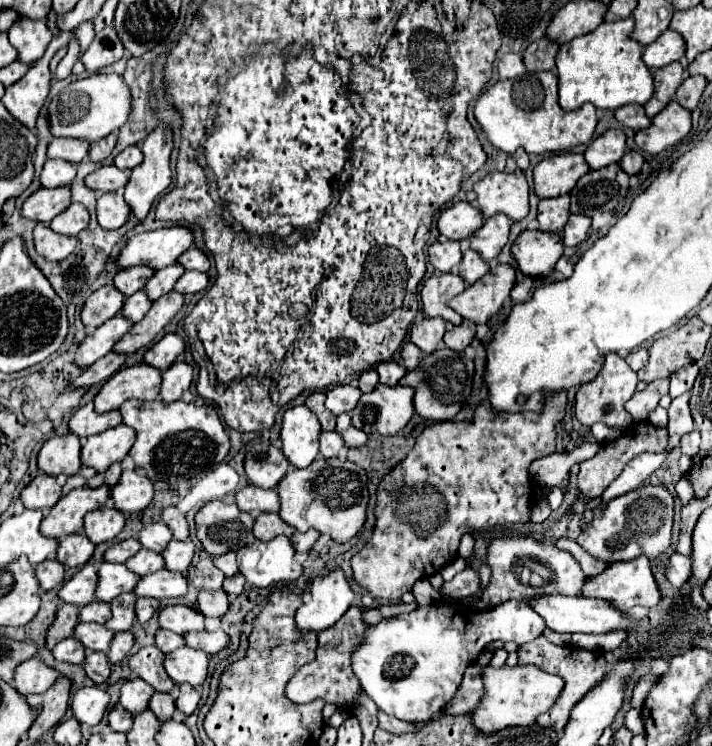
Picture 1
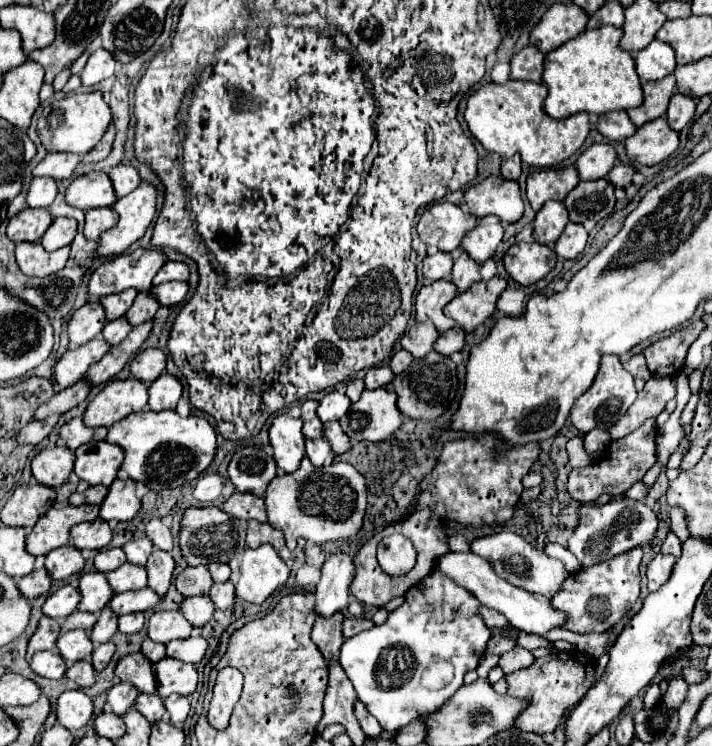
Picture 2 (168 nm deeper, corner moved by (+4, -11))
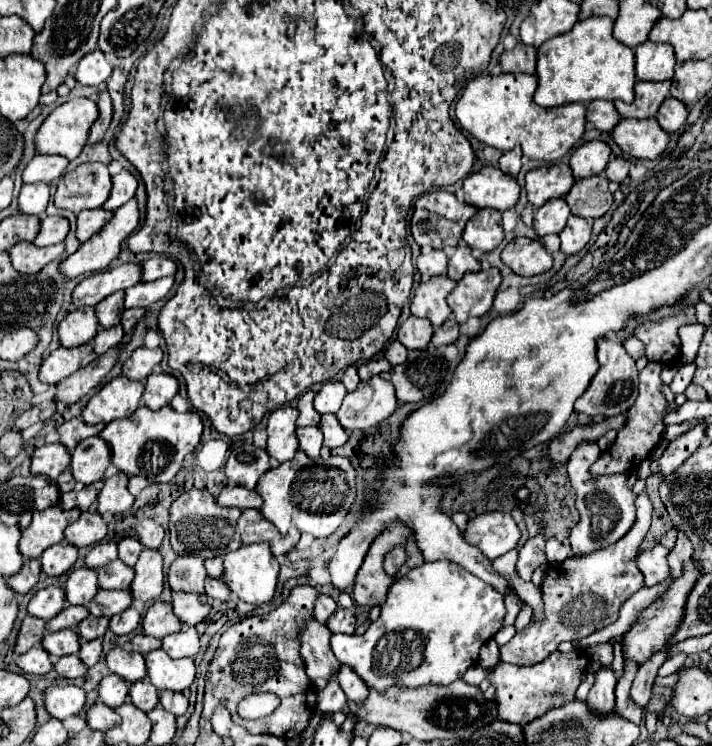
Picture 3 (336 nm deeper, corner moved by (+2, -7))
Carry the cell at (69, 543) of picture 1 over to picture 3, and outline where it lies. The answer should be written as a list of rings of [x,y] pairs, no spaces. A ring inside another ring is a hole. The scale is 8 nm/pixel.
[[[60,542],[56,546],[50,546],[40,556],[42,572],[46,572],[48,576],[62,576],[62,574],[70,572],[70,568],[76,562],[76,556],[78,556],[78,548],[68,542]]]

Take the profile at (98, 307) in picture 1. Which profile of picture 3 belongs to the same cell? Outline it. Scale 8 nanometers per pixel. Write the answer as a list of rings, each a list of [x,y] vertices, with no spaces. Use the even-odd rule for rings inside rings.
[[[78,308],[60,322],[60,346],[74,348],[90,342],[98,332],[94,308]]]

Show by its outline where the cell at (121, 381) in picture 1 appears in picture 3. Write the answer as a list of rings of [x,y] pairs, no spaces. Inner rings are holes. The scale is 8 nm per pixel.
[[[116,376],[88,400],[86,408],[82,410],[82,420],[86,424],[108,424],[114,418],[128,418],[140,406],[142,392],[142,382],[134,382],[126,376]]]

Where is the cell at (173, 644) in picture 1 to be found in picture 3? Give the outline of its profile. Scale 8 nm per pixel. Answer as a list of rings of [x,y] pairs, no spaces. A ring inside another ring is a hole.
[[[136,634],[136,636],[132,636],[130,644],[132,644],[132,650],[134,650],[134,652],[146,654],[146,652],[150,652],[150,650],[160,648],[162,642],[160,642],[158,638],[152,638],[152,636],[146,636],[146,634]]]

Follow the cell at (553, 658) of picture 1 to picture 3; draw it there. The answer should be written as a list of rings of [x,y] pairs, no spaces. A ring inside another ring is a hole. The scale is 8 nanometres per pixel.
[[[582,650],[576,652],[554,652],[546,660],[534,664],[534,666],[512,666],[506,662],[496,664],[488,670],[488,682],[496,688],[496,704],[498,714],[502,720],[512,724],[528,724],[528,720],[534,720],[540,716],[540,712],[546,712],[552,708],[552,704],[564,704],[564,700],[572,700],[572,694],[576,692],[582,674],[588,668],[588,656]]]

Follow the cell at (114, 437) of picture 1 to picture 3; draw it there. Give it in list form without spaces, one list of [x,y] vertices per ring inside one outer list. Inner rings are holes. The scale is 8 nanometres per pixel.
[[[92,436],[82,440],[72,452],[70,470],[74,480],[82,484],[94,484],[104,478],[104,470],[110,464],[110,448],[108,442],[100,436]]]

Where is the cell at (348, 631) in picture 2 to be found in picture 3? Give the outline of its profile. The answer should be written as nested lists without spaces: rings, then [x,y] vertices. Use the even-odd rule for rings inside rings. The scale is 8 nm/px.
[[[338,608],[338,612],[334,612],[328,622],[326,622],[326,628],[330,632],[344,632],[344,634],[354,634],[356,630],[356,618],[352,612],[344,610],[344,608]]]

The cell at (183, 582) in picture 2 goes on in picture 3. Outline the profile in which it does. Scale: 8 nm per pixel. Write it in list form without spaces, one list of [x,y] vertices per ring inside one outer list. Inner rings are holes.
[[[178,556],[170,568],[168,568],[168,586],[172,590],[180,592],[204,592],[204,580],[206,580],[206,568],[204,560],[196,556]]]

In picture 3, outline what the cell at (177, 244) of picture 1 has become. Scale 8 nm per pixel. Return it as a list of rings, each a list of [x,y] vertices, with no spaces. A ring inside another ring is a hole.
[[[124,264],[116,266],[98,274],[90,274],[84,278],[72,292],[72,304],[74,308],[84,306],[96,306],[106,296],[126,290],[132,284],[140,282],[140,266],[138,264]]]

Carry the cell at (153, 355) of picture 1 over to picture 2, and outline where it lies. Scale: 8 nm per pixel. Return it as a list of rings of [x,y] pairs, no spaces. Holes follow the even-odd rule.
[[[146,348],[130,364],[132,376],[150,384],[166,370],[166,354],[160,348]]]

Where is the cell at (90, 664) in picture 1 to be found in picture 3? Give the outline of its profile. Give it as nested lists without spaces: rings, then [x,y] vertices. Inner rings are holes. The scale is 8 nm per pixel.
[[[64,656],[54,662],[54,670],[66,680],[74,680],[74,678],[84,676],[88,668],[84,668],[84,664],[80,664],[78,656]]]

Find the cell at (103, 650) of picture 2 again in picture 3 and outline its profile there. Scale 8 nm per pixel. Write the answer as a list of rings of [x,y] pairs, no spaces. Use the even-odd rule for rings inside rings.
[[[96,638],[96,640],[88,640],[88,642],[82,642],[80,644],[80,650],[78,650],[78,658],[84,662],[84,666],[92,668],[98,658],[102,654],[102,640]]]

